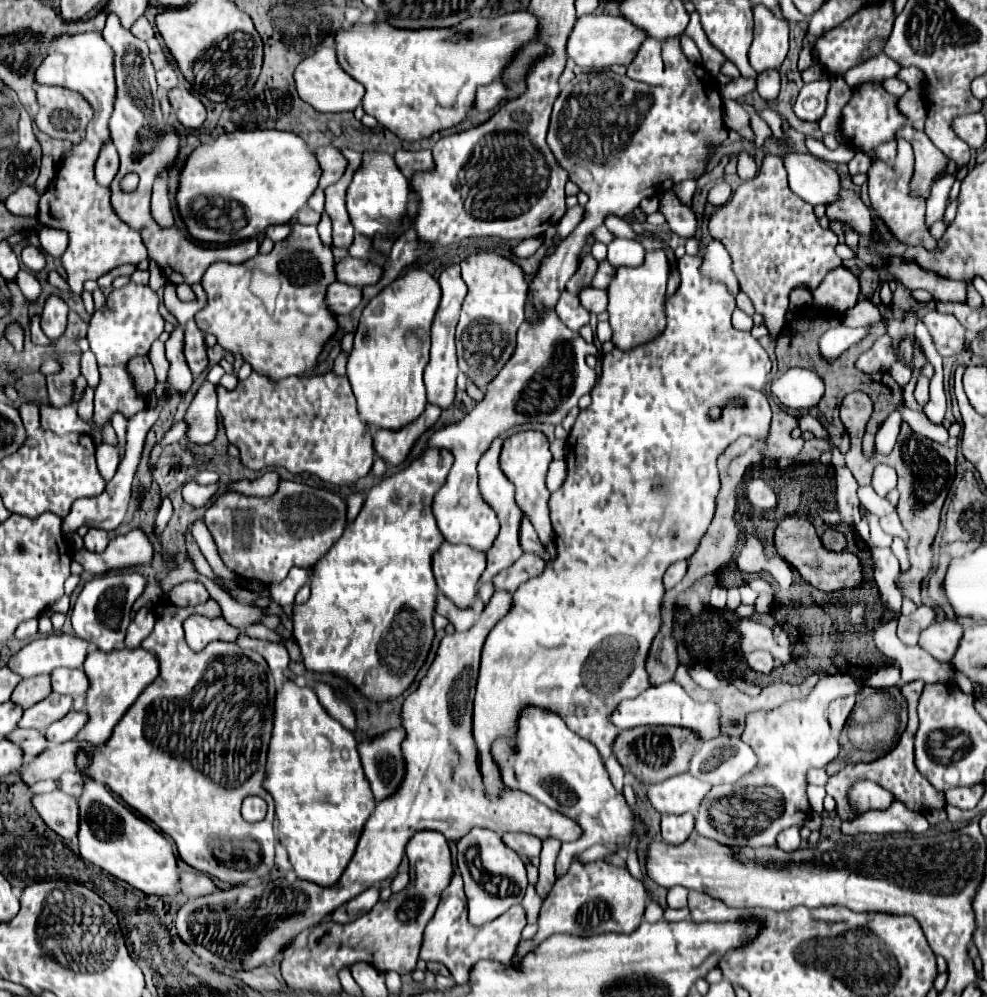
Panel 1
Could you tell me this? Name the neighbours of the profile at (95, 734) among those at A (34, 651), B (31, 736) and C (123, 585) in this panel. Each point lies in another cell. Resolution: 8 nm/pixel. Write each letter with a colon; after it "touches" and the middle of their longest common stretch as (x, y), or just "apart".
A: touches (85, 658)
B: apart
C: touches (107, 651)

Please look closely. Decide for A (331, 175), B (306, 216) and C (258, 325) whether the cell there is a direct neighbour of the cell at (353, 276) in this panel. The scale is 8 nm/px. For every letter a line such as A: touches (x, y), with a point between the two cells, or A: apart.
A: apart
B: apart
C: touches (334, 272)

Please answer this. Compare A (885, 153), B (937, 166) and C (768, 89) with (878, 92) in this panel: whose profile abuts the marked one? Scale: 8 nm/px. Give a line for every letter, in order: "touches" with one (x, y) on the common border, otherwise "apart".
A: touches (880, 144)
B: touches (901, 129)
C: apart

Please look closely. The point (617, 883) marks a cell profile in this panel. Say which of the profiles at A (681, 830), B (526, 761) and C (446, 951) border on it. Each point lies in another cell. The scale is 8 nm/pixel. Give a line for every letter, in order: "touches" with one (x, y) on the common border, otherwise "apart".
A: apart
B: touches (568, 866)
C: touches (516, 950)

